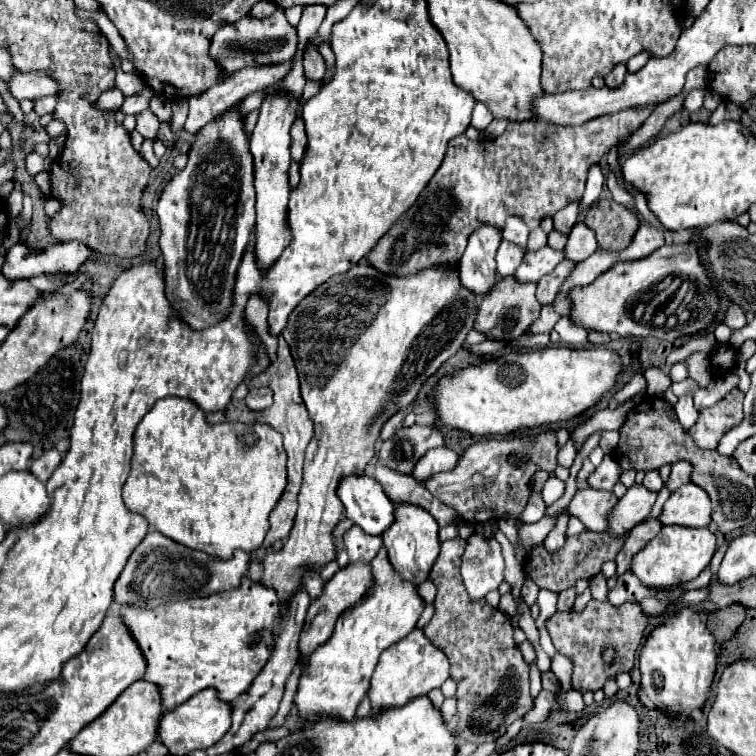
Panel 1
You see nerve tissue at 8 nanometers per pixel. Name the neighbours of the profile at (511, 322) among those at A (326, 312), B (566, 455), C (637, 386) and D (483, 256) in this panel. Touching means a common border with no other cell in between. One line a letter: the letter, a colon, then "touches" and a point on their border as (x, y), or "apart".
A: touches (474, 319)
B: apart
C: apart
D: touches (491, 288)

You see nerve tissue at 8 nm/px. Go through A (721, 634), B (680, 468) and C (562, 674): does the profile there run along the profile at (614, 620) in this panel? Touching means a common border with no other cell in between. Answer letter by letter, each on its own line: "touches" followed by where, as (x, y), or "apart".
A: apart
B: apart
C: touches (571, 668)

